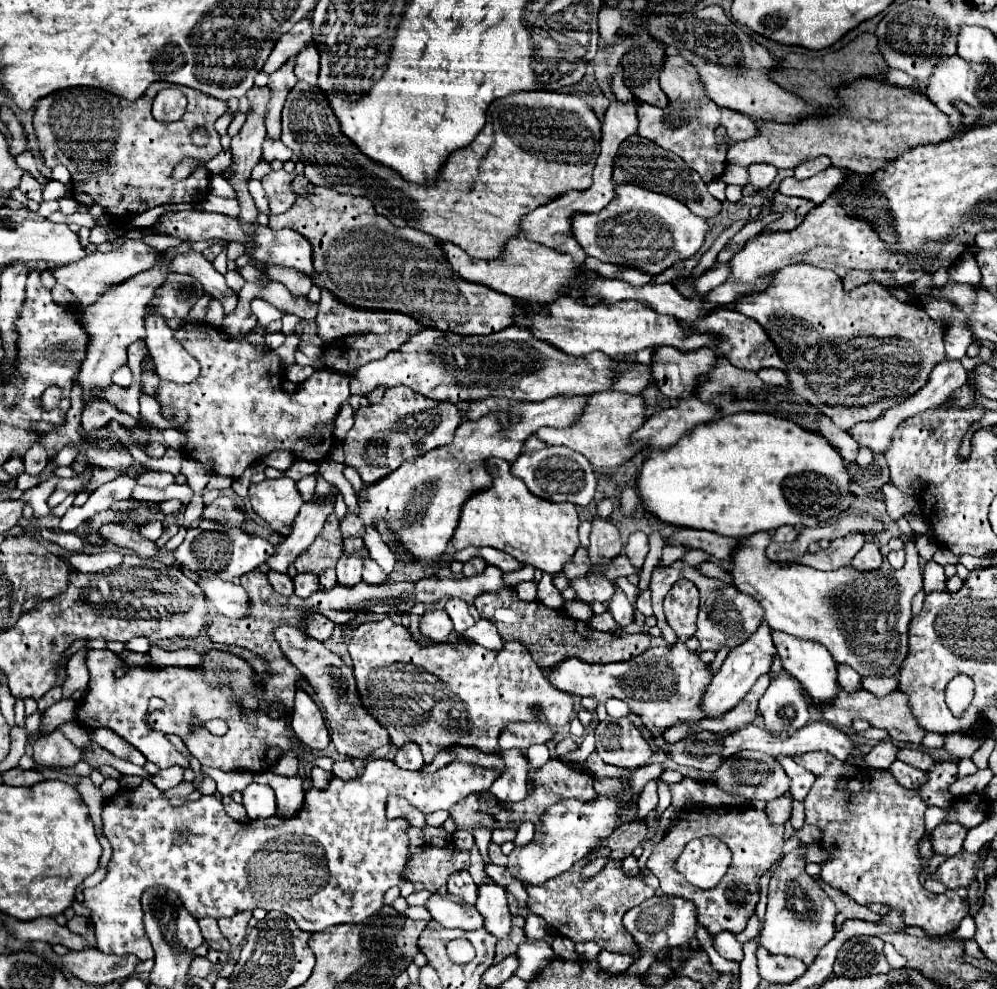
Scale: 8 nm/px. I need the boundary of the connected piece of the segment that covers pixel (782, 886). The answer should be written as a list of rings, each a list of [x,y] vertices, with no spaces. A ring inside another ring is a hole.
[[[791,851],[783,857],[775,875],[771,877],[767,895],[769,903],[759,945],[763,945],[769,953],[797,957],[805,965],[811,965],[821,947],[835,935],[835,905],[817,885],[817,881],[805,873],[805,859],[799,851]]]

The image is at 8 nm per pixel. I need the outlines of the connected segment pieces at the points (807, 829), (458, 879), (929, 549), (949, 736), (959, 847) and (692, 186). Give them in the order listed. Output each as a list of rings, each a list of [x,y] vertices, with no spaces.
[[[805,824],[800,830],[793,830],[792,836],[802,843],[812,844],[820,841],[821,833],[817,827]]]
[[[457,871],[457,873],[449,875],[449,879],[447,879],[447,893],[461,897],[461,899],[467,901],[469,905],[475,903],[477,885],[473,883],[469,871]]]
[[[919,535],[917,539],[915,539],[915,547],[917,547],[917,551],[919,551],[919,555],[923,557],[923,559],[931,559],[933,557],[933,553],[937,551],[937,543],[933,541],[933,539],[929,539],[929,537],[925,537],[925,535]]]
[[[943,733],[943,749],[955,759],[971,757],[979,747],[979,741],[971,741],[971,737],[963,737],[961,733]]]
[[[941,823],[933,831],[933,849],[941,855],[955,855],[963,851],[967,829],[961,823]]]
[[[633,135],[621,143],[621,147],[615,155],[615,161],[613,161],[613,183],[615,185],[631,183],[631,185],[639,185],[649,191],[655,191],[655,193],[669,195],[669,197],[685,203],[695,215],[705,217],[705,219],[711,219],[721,211],[721,203],[713,195],[709,195],[707,185],[703,183],[699,173],[689,169],[687,163],[679,155],[673,155],[673,153],[665,151],[663,147],[659,147],[657,143],[643,139],[639,135]]]

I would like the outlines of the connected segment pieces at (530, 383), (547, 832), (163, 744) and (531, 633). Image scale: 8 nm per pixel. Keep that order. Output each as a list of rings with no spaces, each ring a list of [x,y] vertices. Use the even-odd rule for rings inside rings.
[[[511,327],[501,333],[491,335],[457,335],[457,333],[443,333],[439,329],[425,329],[415,335],[411,335],[401,349],[387,353],[387,357],[379,361],[369,361],[367,365],[355,369],[349,375],[351,395],[369,395],[377,387],[395,387],[405,385],[413,389],[415,393],[421,393],[429,399],[437,401],[451,401],[451,403],[467,403],[473,399],[485,399],[487,395],[495,397],[507,397],[511,401],[545,401],[551,397],[577,397],[577,395],[591,395],[597,391],[623,391],[631,395],[641,395],[649,385],[653,385],[655,379],[651,375],[651,369],[643,363],[627,363],[617,361],[613,357],[607,357],[605,353],[589,353],[583,357],[567,355],[561,349],[553,347],[547,341],[535,339],[529,329]]]
[[[623,783],[623,795],[619,795],[619,797],[599,795],[591,803],[579,803],[579,801],[559,801],[559,803],[555,803],[543,815],[539,829],[535,829],[535,839],[531,843],[527,843],[525,847],[511,851],[511,855],[509,855],[511,861],[509,861],[507,869],[523,885],[541,885],[547,879],[561,875],[573,863],[583,859],[589,853],[589,849],[593,849],[597,845],[599,839],[609,837],[611,831],[619,825],[619,821],[629,823],[629,821],[635,819],[635,813],[637,813],[635,801],[631,803],[631,809],[627,813],[619,815],[619,807],[625,805],[629,799],[631,799],[631,787],[629,787],[629,783]]]
[[[87,649],[87,669],[89,669],[89,675],[91,675],[91,679],[89,679],[89,687],[87,687],[87,693],[85,693],[85,699],[81,699],[79,701],[79,705],[77,705],[77,717],[75,717],[75,721],[77,721],[77,725],[81,727],[81,729],[85,729],[87,733],[91,733],[91,731],[95,731],[95,729],[111,729],[111,731],[115,731],[119,737],[123,737],[127,743],[131,743],[133,747],[137,747],[145,757],[147,757],[147,761],[151,761],[151,763],[155,763],[159,769],[167,769],[167,767],[171,767],[171,765],[181,765],[181,767],[189,767],[189,761],[187,761],[187,757],[185,755],[181,755],[173,745],[171,745],[171,741],[167,739],[167,735],[169,733],[173,733],[173,735],[177,735],[177,737],[181,737],[183,741],[185,741],[185,745],[187,745],[187,749],[191,751],[191,755],[195,755],[197,759],[199,759],[199,763],[203,765],[203,767],[211,767],[211,769],[219,769],[219,771],[225,771],[225,773],[231,773],[231,771],[247,771],[247,773],[261,773],[261,771],[267,771],[273,763],[277,763],[285,753],[295,753],[297,757],[301,757],[303,753],[305,753],[305,749],[303,749],[303,745],[297,741],[293,741],[293,729],[291,729],[291,725],[289,725],[289,717],[287,717],[287,713],[285,713],[285,705],[281,703],[281,701],[275,701],[275,703],[267,703],[267,701],[263,701],[263,691],[265,691],[265,687],[261,685],[261,677],[259,677],[259,673],[249,665],[249,661],[245,661],[243,657],[239,657],[239,655],[233,655],[233,653],[227,653],[227,651],[219,651],[219,649],[211,649],[211,651],[207,651],[205,655],[203,655],[203,663],[201,663],[201,667],[129,667],[129,669],[125,669],[127,665],[123,663],[123,659],[117,655],[117,653],[113,653],[113,651],[109,651],[109,649],[101,649],[101,651],[95,651],[95,649]],[[115,669],[125,669],[125,675],[123,675],[123,679],[117,679],[115,677]],[[247,695],[253,695],[255,699],[257,699],[257,703],[259,703],[259,707],[257,709],[247,709],[245,705],[243,705],[243,701],[245,701],[245,697]],[[271,707],[275,707],[275,709],[279,709],[281,711],[281,717],[279,719],[273,719],[273,717],[269,717],[269,709]],[[215,717],[219,717],[219,719],[223,719],[225,723],[227,723],[227,727],[229,727],[229,731],[225,733],[225,735],[221,735],[221,737],[217,737],[217,735],[213,735],[213,733],[209,733],[207,729],[205,729],[205,723],[207,721],[211,721],[211,719],[215,719]]]
[[[539,601],[523,603],[521,615],[515,621],[511,621],[511,623],[495,621],[495,623],[497,623],[497,631],[499,631],[501,639],[503,641],[517,639],[523,645],[527,645],[527,649],[533,653],[533,657],[535,657],[535,661],[539,663],[541,669],[547,669],[547,667],[563,661],[563,657],[577,657],[585,663],[597,663],[597,665],[629,661],[629,659],[641,655],[649,647],[649,641],[651,641],[651,637],[647,633],[617,637],[615,633],[597,631],[597,629],[589,627],[585,621],[571,619],[563,611],[545,607]]]

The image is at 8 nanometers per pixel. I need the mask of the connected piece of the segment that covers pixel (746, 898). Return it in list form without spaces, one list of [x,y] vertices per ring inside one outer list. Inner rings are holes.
[[[753,807],[733,811],[733,809],[717,809],[713,811],[683,811],[677,817],[677,823],[673,829],[665,835],[665,839],[655,847],[651,857],[647,859],[647,867],[653,871],[653,875],[661,881],[661,889],[667,895],[679,895],[695,901],[697,905],[697,917],[699,923],[711,933],[719,933],[723,929],[731,933],[741,933],[747,925],[747,919],[755,911],[755,905],[759,901],[759,877],[763,871],[767,871],[779,857],[781,857],[781,847],[783,847],[783,825],[771,825],[767,821],[767,815],[763,811],[757,811]],[[705,835],[715,835],[733,853],[733,861],[721,883],[709,891],[695,889],[685,881],[683,875],[675,871],[675,861],[687,841],[695,837],[705,837]]]

